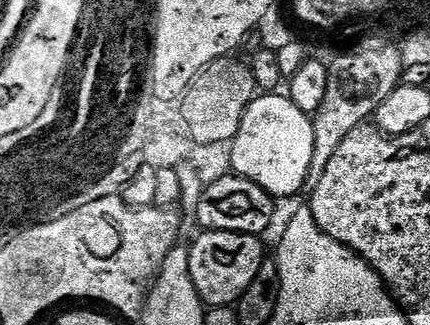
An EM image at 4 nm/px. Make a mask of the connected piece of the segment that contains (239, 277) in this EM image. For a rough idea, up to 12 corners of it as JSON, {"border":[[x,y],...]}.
{"border":[[201,233],[188,248],[203,305],[225,308],[261,270],[262,240]]}

